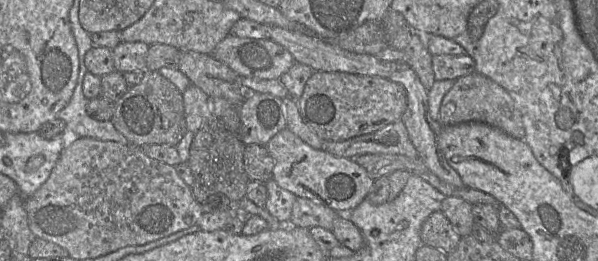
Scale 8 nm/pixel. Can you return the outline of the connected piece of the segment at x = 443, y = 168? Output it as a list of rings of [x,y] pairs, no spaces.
[[[407,66],[394,72],[390,77],[390,80],[401,84],[407,93],[407,107],[401,117],[401,121],[406,126],[408,136],[412,144],[415,146],[418,156],[428,167],[428,169],[434,173],[440,180],[456,187],[461,188],[464,186],[458,173],[448,164],[443,156],[439,146],[438,140],[442,129],[442,125],[434,120],[429,113],[428,108],[428,93],[420,82],[415,71]]]

